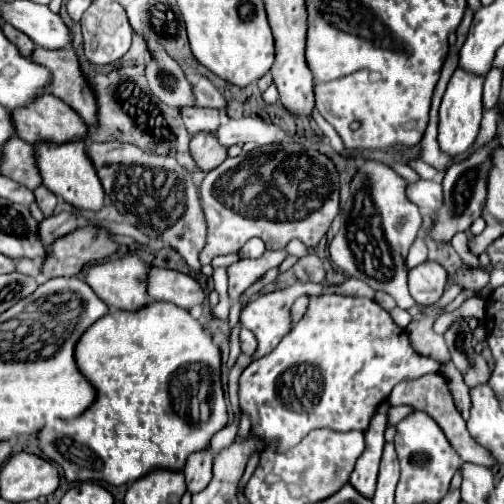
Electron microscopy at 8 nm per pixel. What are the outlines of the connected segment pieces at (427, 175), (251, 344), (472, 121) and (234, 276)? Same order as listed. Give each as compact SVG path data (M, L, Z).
M422 160L410 161L408 165L419 174L421 179L424 180L432 179L437 173L436 169L426 164Z
M241 327L241 331L239 331L239 343L241 343L241 353L253 355L253 351L257 347L257 341L255 341L255 335L249 329Z
M455 69L447 91L443 95L441 101L441 109L439 109L439 135L437 135L437 143L439 149L443 153L447 153L451 159L465 153L479 135L481 129L481 119L483 119L483 105L481 105L481 93L483 93L483 77L465 73L463 69Z
M267 251L259 259L239 259L227 267L229 277L229 297L235 301L251 287L259 277L263 277L271 267L277 267L287 257L287 251Z

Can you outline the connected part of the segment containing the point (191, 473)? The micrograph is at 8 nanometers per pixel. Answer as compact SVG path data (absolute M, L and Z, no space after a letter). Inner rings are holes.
M203 449L201 453L191 453L183 471L185 471L185 479L187 479L187 491L199 493L201 489L205 489L213 475L211 449Z

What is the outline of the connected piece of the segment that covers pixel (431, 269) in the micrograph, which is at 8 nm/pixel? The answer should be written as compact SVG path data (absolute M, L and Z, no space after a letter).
M425 261L409 271L409 291L415 303L435 303L447 285L447 271L435 263Z

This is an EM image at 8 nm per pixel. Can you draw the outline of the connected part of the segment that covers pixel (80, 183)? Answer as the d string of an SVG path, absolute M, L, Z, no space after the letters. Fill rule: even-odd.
M73 141L73 143L65 143L65 145L35 145L37 147L37 161L39 161L39 171L41 171L41 179L43 185L53 191L57 197L61 197L63 201L67 201L69 205L77 207L77 209L85 209L85 211L101 211L105 205L105 193L101 187L101 181L91 165L91 161L87 161L89 157L85 155L85 147L83 141Z

